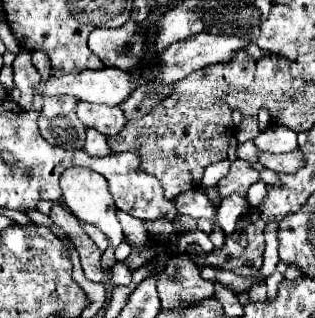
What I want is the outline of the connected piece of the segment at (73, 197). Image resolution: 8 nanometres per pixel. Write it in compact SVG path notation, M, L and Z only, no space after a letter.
M69 167L61 175L61 189L63 189L63 201L69 207L69 211L75 217L79 217L79 219L83 219L83 221L87 221L91 225L97 225L107 235L109 247L102 254L101 265L105 273L105 280L110 280L111 269L117 261L114 254L115 247L123 241L123 231L121 231L121 223L115 217L115 209L117 207L115 207L115 201L113 201L111 193L109 193L107 181L103 179L103 175L99 175L99 173L91 171L91 169L85 169L85 167Z

